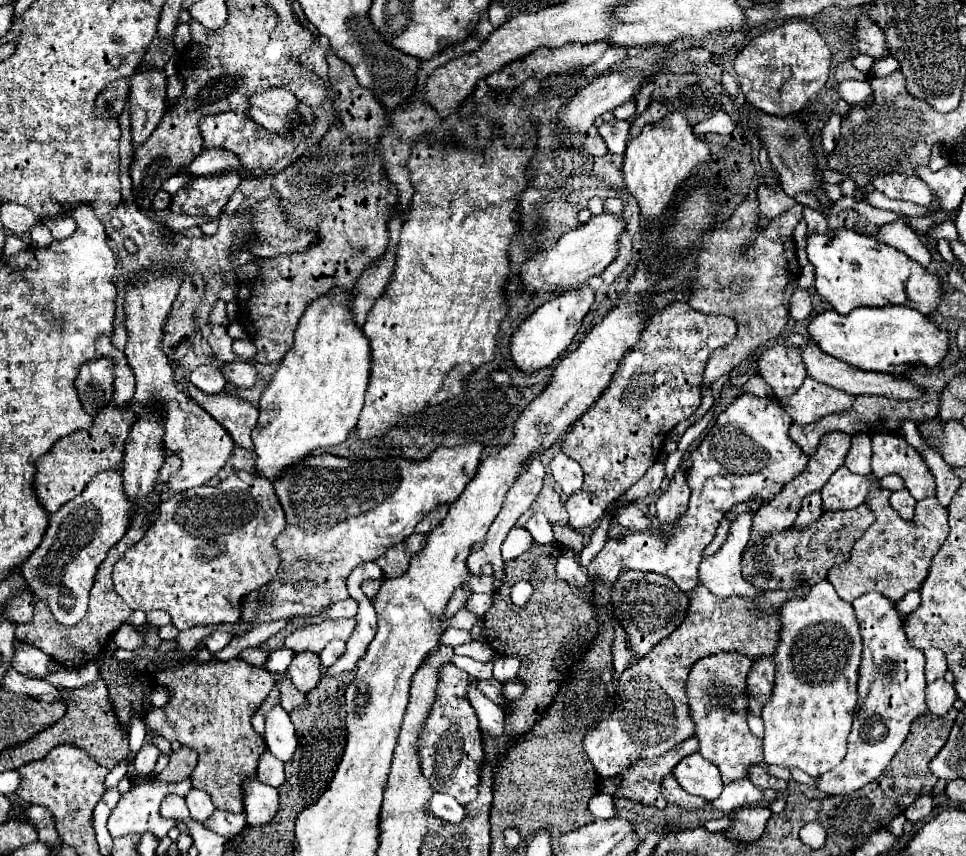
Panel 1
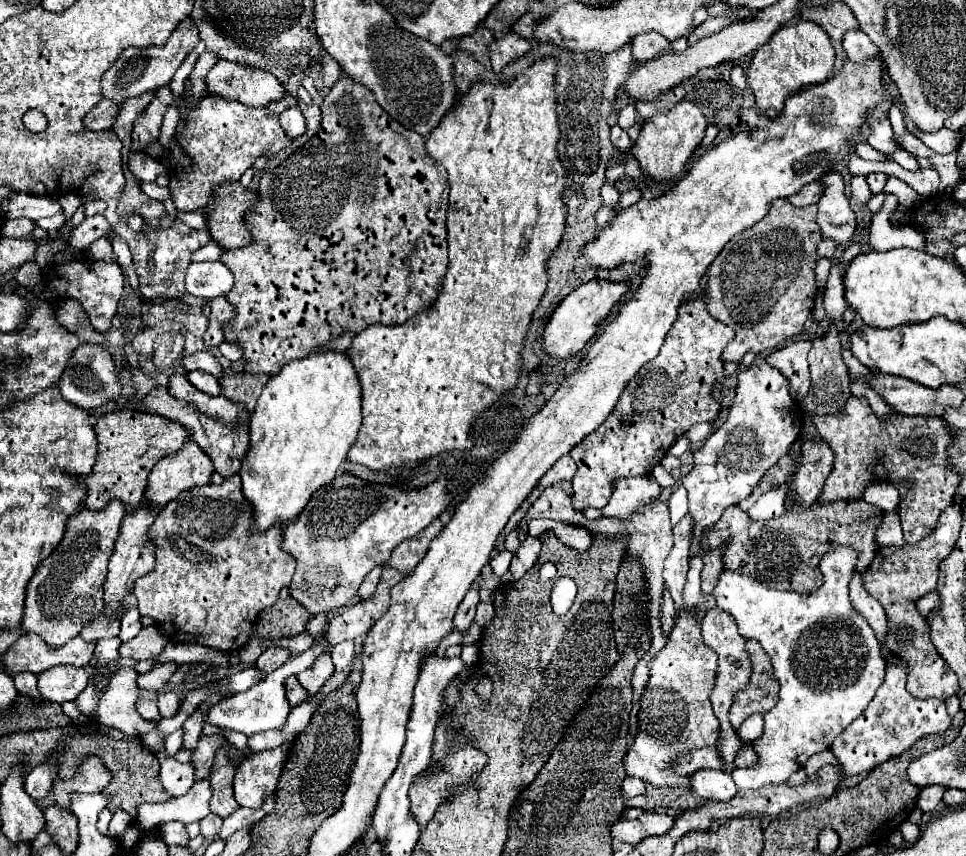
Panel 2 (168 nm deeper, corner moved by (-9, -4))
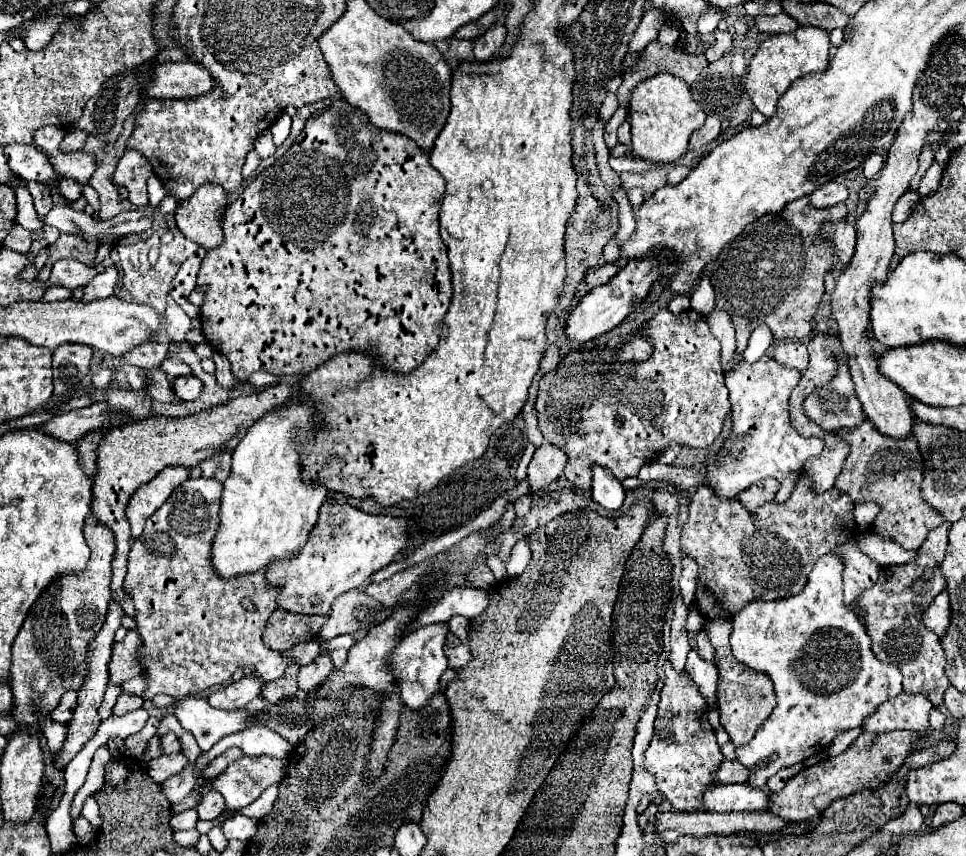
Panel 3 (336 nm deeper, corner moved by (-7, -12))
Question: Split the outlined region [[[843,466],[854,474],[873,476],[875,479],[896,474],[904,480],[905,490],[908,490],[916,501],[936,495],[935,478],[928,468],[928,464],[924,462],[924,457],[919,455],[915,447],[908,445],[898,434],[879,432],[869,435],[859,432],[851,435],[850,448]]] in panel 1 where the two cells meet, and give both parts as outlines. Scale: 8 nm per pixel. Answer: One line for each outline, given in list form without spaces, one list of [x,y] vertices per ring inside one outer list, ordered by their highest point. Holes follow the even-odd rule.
[[[865,432],[851,435],[851,444],[843,466],[854,474],[872,476],[871,466],[871,435]]]
[[[879,432],[871,435],[871,466],[872,476],[875,479],[880,479],[883,476],[896,474],[905,482],[905,490],[916,499],[923,500],[927,497],[935,497],[936,483],[932,475],[932,471],[928,468],[928,464],[924,462],[924,457],[917,453],[915,447],[908,445],[907,442],[898,434],[889,434]]]

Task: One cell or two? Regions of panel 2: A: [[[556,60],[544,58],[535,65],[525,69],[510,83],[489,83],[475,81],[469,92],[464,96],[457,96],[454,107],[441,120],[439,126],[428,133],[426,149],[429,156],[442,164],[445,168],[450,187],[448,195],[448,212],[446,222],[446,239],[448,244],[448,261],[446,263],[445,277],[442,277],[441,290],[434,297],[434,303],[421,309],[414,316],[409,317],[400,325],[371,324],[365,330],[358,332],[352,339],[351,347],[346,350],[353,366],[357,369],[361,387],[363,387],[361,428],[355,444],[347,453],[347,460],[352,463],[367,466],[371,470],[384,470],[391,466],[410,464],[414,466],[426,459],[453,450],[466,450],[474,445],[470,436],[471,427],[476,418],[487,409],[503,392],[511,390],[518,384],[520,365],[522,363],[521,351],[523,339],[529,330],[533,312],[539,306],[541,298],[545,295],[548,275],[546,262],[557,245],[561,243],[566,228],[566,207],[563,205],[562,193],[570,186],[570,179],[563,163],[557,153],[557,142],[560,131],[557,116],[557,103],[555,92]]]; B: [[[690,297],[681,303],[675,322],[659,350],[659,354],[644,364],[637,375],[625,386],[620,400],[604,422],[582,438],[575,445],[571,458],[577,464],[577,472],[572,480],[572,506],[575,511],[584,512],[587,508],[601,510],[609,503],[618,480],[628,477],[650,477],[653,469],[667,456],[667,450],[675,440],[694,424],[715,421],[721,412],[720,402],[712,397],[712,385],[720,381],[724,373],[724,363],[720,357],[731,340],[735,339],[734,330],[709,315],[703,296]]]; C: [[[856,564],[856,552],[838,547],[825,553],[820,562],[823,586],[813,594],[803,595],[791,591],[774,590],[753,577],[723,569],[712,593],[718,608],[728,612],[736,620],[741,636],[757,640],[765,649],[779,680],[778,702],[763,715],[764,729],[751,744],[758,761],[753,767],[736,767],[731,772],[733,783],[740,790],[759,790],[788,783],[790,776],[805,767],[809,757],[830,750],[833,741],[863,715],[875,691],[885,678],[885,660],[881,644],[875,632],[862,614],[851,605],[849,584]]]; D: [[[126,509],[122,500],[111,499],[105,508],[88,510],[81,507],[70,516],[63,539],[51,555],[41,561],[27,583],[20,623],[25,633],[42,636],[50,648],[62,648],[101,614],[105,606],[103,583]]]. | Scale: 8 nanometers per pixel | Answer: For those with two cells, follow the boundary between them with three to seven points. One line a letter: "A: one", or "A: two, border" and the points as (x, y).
A: one
B: one
C: one
D: one

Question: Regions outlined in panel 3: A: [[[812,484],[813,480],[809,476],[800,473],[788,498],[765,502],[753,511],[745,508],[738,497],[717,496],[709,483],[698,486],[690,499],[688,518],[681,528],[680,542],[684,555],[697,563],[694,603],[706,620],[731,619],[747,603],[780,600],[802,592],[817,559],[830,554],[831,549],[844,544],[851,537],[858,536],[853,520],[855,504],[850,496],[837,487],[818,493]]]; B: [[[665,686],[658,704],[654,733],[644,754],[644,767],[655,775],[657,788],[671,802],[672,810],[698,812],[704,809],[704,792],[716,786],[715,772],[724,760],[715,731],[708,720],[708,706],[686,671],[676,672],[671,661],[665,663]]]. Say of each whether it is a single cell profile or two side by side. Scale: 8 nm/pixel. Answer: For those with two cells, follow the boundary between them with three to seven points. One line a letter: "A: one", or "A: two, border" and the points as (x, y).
A: one
B: one

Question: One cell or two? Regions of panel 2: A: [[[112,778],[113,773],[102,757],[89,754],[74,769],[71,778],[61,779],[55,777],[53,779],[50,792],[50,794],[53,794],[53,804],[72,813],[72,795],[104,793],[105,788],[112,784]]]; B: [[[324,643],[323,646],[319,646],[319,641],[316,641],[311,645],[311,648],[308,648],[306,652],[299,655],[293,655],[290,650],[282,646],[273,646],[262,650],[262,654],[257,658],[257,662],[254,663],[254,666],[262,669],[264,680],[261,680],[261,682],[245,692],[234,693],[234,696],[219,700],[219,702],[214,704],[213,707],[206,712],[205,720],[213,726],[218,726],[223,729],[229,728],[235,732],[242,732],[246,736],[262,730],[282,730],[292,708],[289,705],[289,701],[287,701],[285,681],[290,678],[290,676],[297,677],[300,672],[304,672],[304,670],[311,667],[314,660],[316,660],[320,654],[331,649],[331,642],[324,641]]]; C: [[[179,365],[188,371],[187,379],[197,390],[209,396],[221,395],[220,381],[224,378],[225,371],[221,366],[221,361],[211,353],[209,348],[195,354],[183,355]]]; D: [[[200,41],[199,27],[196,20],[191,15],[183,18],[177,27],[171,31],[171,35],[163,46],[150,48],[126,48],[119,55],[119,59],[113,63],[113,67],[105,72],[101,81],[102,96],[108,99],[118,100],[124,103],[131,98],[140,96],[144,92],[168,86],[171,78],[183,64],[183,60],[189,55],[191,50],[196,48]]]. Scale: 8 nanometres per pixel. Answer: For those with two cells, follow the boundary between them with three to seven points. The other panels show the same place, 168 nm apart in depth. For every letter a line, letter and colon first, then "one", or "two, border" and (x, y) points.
A: one
B: two, border (294, 655), (291, 659), (264, 676)
C: two, border (188, 371), (202, 369), (219, 381)
D: one

